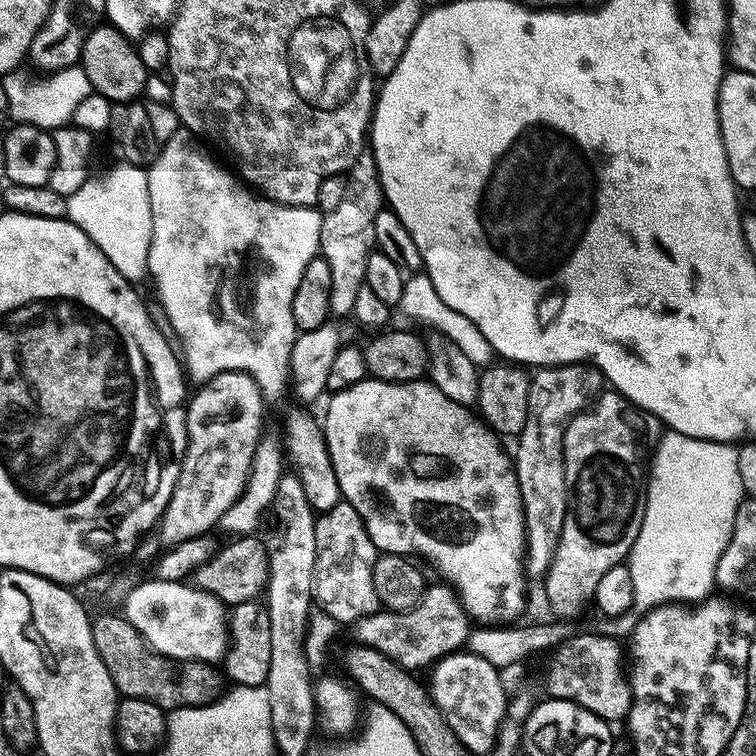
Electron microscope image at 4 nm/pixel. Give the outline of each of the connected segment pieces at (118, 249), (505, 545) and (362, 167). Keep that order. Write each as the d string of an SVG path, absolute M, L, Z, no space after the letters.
M120 162L112 172L102 180L89 178L74 194L68 198L67 219L81 228L110 258L110 266L127 280L139 282L148 276L150 258L150 238L152 237L152 215L150 214L150 186L148 173L141 165Z
M366 379L350 386L341 392L331 393L327 397L328 409L322 419L324 441L328 447L328 456L334 466L334 474L338 478L340 495L362 518L374 546L381 553L393 552L399 556L411 557L412 552L425 556L438 571L443 579L458 591L461 603L464 604L469 615L481 625L501 626L515 621L516 615L524 608L524 507L522 494L518 490L518 478L511 455L504 453L501 437L497 436L475 411L464 408L458 402L450 402L438 386L434 386L427 379L411 380L405 384L395 384L385 380Z
M361 154L356 160L356 165L346 173L346 194L338 205L338 210L326 213L320 231L319 255L330 268L328 310L333 317L351 317L354 298L358 298L358 290L365 287L366 258L373 252L376 242L374 218L378 218L385 204L380 177L376 174L376 162L371 155Z

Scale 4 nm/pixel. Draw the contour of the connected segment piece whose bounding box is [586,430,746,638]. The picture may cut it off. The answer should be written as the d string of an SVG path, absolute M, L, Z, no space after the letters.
M668 430L661 435L656 451L650 456L650 475L646 481L648 497L642 518L642 530L634 538L634 546L628 551L626 561L630 578L634 582L632 611L621 616L597 615L586 625L587 631L597 636L628 638L636 629L637 614L651 612L661 606L692 606L709 599L716 583L718 558L730 542L734 530L734 514L746 498L742 478L738 475L738 454L732 444L723 444L702 438L690 438L686 434Z

